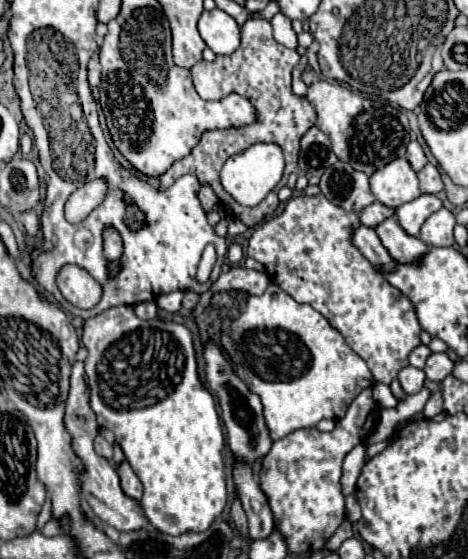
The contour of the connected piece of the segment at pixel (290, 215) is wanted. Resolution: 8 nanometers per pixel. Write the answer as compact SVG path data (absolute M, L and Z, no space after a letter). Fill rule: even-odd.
M324 194L318 196L294 196L288 200L286 208L264 222L252 236L246 248L250 258L256 258L264 268L270 280L280 286L288 296L296 302L306 302L314 310L318 310L332 328L336 328L346 344L366 360L374 382L390 384L398 372L408 366L408 354L420 346L420 322L416 318L412 302L388 280L380 270L376 270L358 248L352 244L352 232L360 226L360 218L356 212L346 212L340 206L334 206L326 200Z

